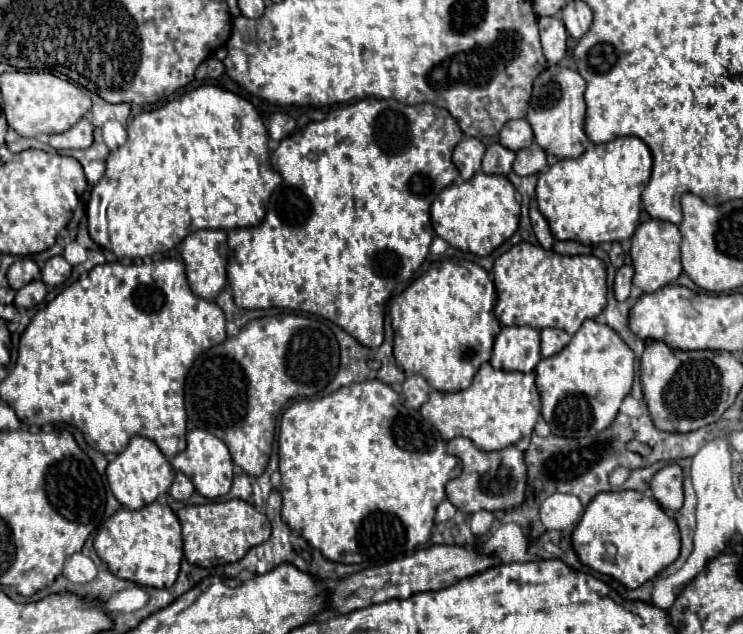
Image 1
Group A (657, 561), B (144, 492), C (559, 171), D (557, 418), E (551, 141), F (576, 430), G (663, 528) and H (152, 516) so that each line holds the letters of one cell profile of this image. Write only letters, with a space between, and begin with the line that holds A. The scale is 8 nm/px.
A G
B
C
D F
E
H

